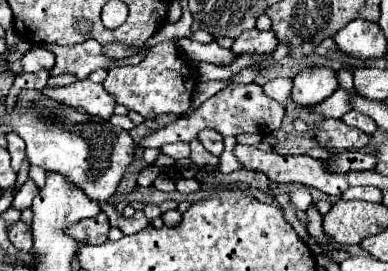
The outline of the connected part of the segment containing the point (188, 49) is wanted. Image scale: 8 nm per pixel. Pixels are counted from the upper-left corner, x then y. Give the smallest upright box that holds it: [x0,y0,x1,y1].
[177,38,235,64]

